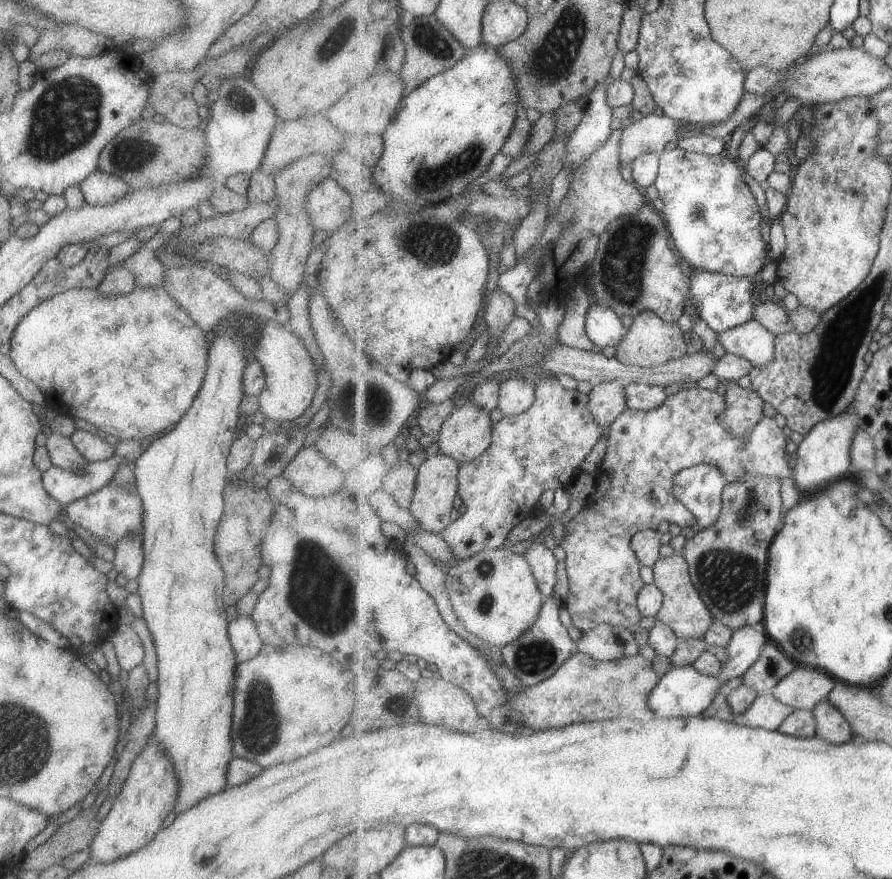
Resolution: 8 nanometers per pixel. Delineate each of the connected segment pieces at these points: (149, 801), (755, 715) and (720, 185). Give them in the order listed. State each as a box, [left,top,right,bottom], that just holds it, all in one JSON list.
[[88,733,178,863],[734,692,794,731],[656,147,769,278]]

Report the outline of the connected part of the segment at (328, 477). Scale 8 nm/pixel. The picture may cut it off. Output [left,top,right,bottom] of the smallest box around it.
[281,446,344,497]

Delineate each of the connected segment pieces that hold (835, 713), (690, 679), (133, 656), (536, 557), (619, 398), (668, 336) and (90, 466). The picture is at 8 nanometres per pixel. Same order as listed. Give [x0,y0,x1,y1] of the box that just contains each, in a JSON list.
[[813,698,856,745],[648,665,722,718],[107,626,144,672],[523,544,563,598],[589,382,628,433],[616,311,692,367],[42,455,127,506]]

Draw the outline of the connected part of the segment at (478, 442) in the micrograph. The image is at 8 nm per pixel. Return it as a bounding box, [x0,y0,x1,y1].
[437,395,493,462]

